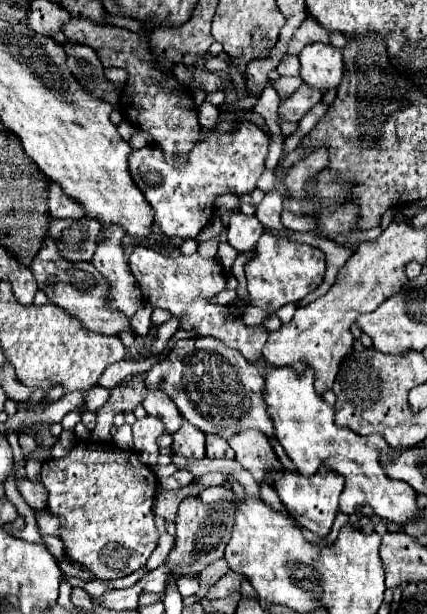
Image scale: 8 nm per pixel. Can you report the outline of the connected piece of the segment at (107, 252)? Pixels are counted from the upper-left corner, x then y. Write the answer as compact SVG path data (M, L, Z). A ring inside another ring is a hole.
M115 229L103 243L97 245L97 251L91 259L95 269L107 279L111 305L115 311L121 311L129 319L135 315L139 305L143 303L141 291L137 291L137 283L127 267L127 259L123 253L123 231Z

